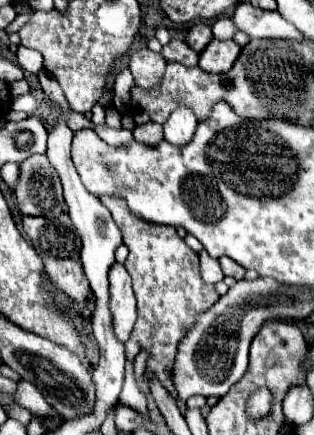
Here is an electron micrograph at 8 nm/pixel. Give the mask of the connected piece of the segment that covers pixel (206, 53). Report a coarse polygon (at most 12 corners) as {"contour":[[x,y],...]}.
{"contour":[[212,39],[200,53],[200,67],[228,71],[242,47],[234,39]]}

